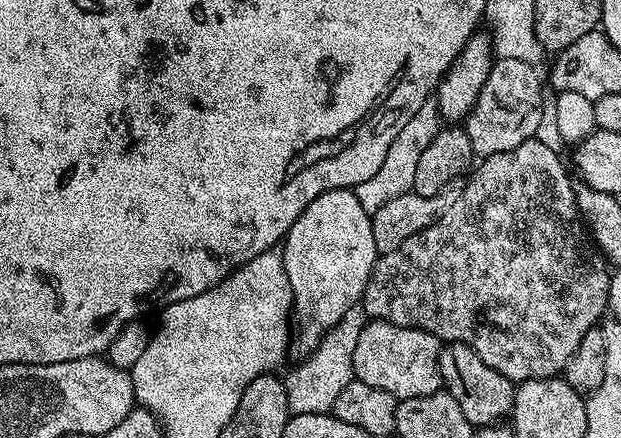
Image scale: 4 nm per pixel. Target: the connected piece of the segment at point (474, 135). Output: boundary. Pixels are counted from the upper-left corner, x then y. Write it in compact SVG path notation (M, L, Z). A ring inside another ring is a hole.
M497 58L494 61L487 84L483 84L471 112L463 120L474 155L511 152L511 148L519 148L519 144L536 135L543 116L543 78L537 73L538 67L521 60Z

